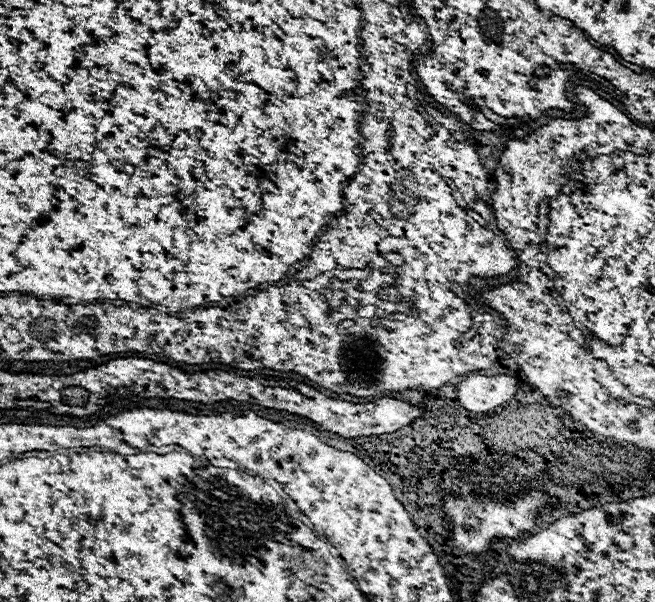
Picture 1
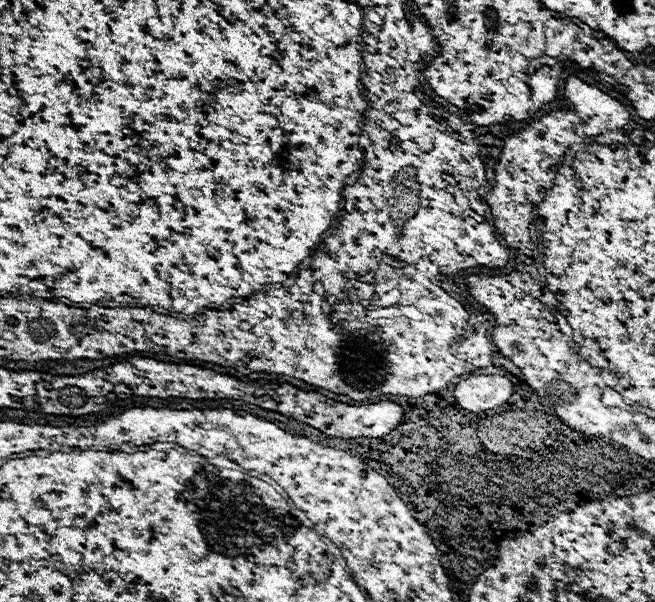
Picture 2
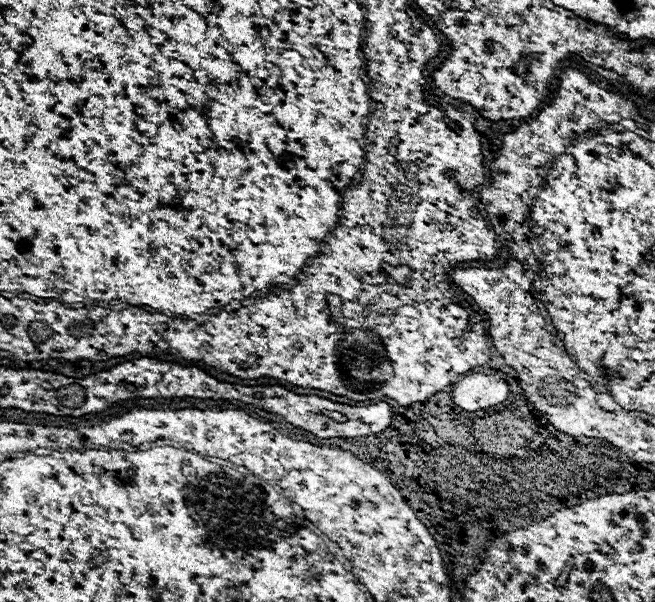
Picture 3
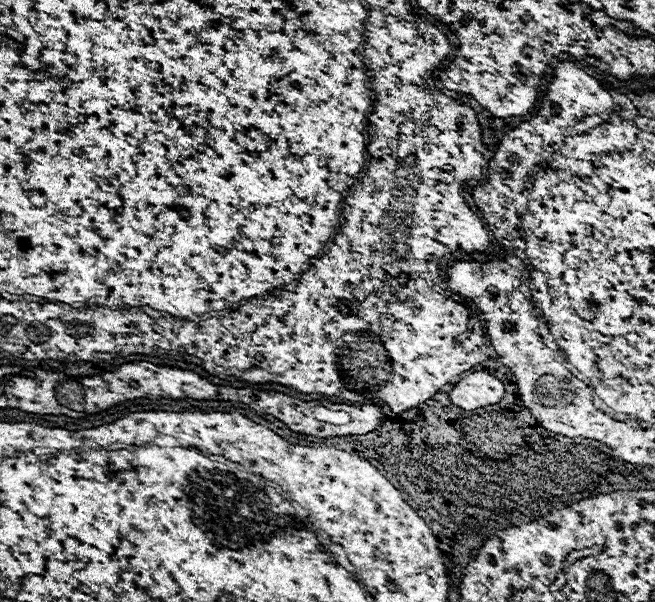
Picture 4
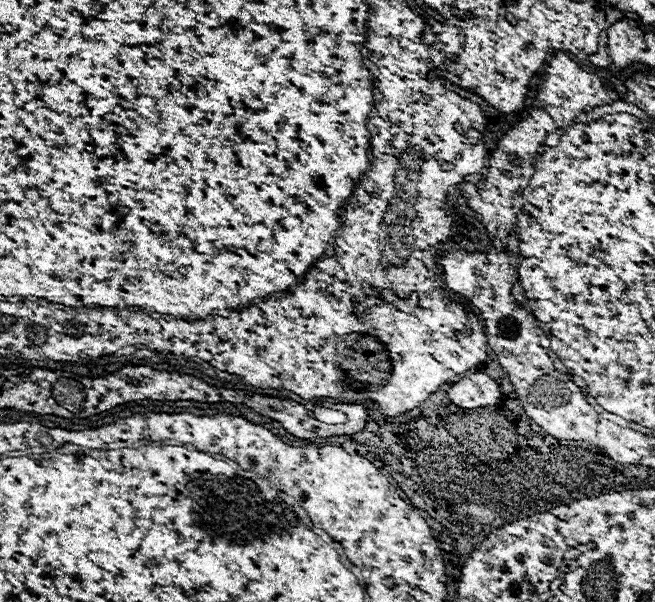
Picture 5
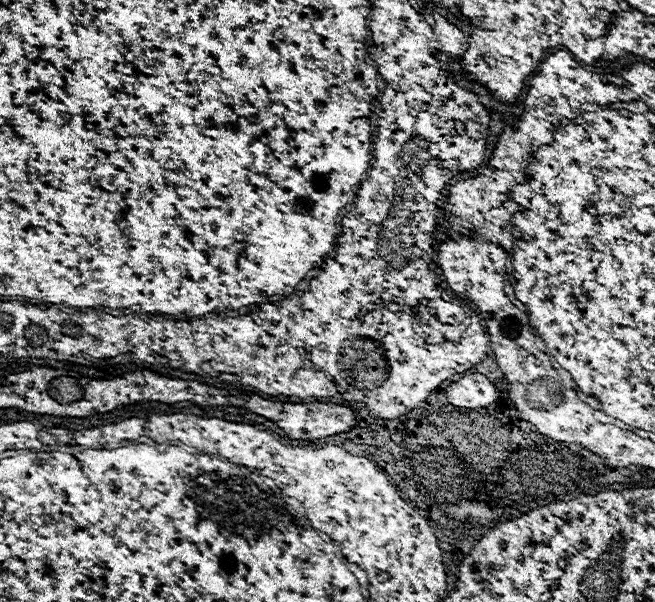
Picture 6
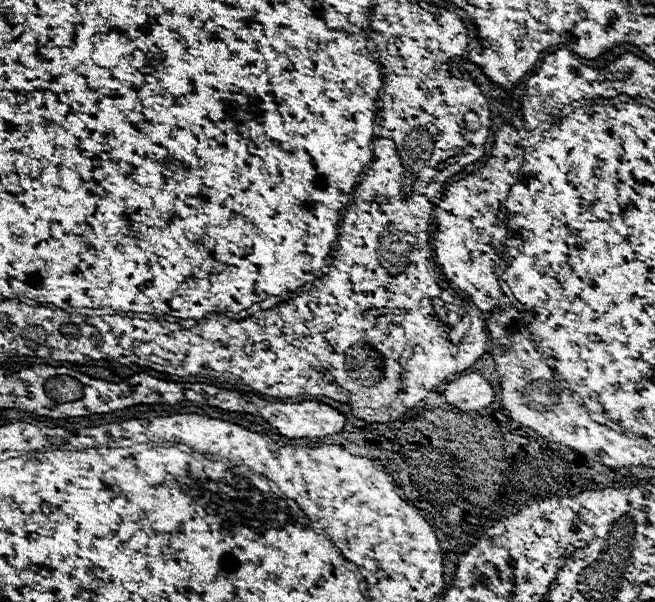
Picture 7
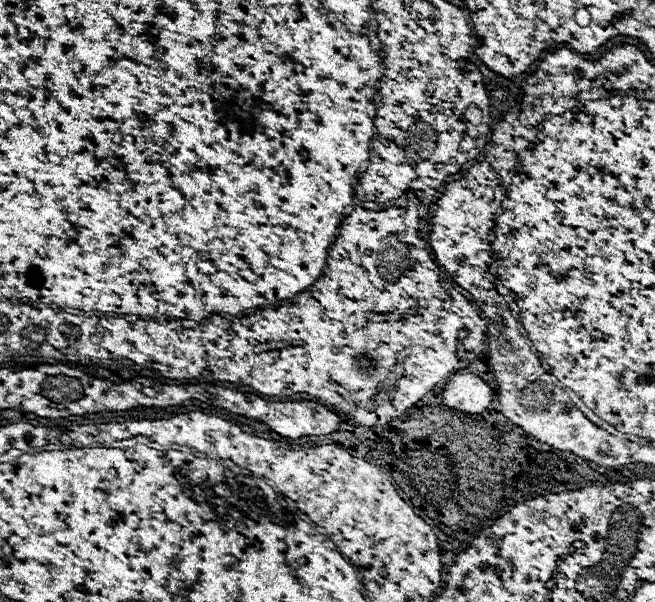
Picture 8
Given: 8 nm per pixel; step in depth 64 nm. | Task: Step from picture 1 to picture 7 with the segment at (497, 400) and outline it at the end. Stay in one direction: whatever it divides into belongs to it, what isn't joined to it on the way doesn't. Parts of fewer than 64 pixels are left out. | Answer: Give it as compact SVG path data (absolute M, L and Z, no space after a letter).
M470 372L470 374L460 374L456 380L448 382L444 398L450 406L458 410L480 412L482 408L494 402L494 388L486 378L482 378L476 372Z

